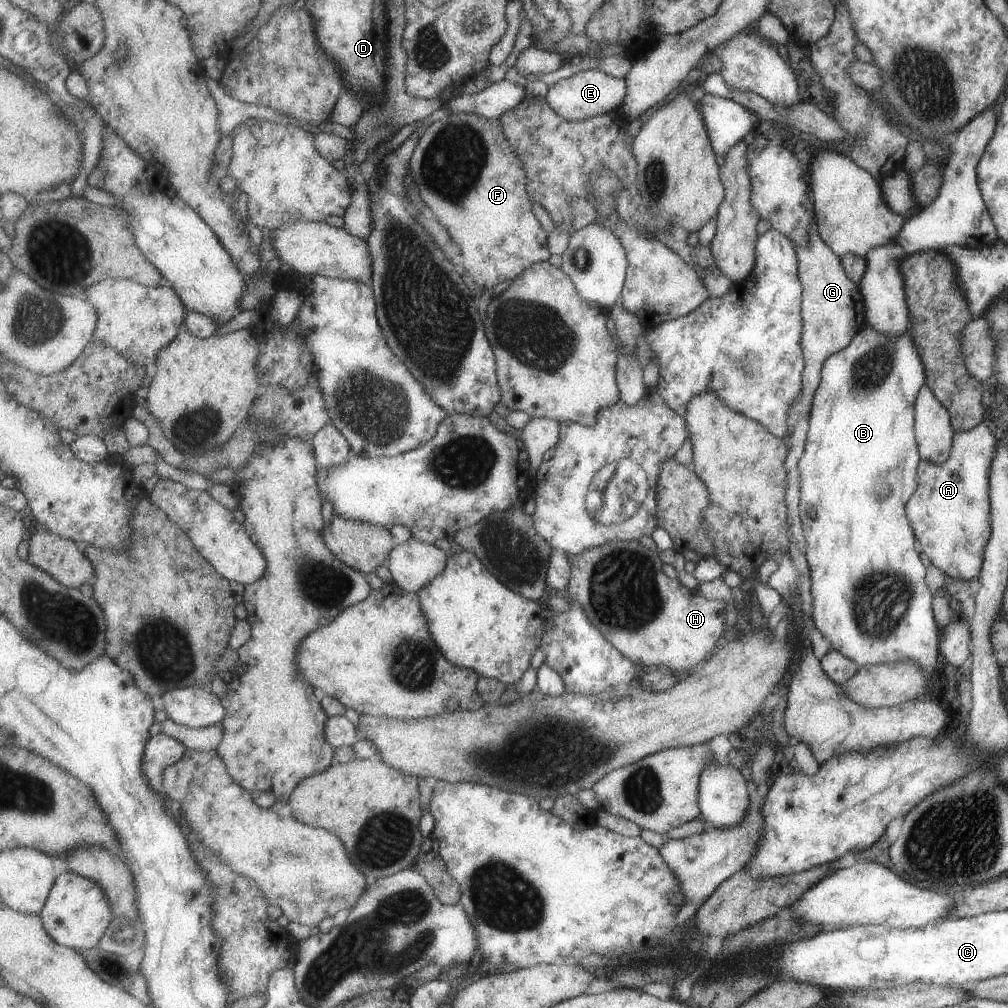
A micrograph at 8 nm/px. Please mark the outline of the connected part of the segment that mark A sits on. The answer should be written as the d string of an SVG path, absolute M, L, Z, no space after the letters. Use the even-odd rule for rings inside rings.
M983 424L954 432L949 456L940 465L924 461L919 469L919 492L907 504L906 517L915 528L921 552L935 568L957 580L970 581L981 574L981 558L990 538L989 474L995 451L995 438Z

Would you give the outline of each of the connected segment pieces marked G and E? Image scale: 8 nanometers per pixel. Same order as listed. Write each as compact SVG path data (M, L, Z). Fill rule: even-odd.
M817 224L810 226L807 246L794 245L794 251L797 253L798 279L802 283L802 334L798 341L802 347L805 370L802 371L802 394L790 406L791 432L783 438L784 442L791 435L797 420L805 414L807 405L813 402L814 390L821 382L822 364L831 354L846 347L866 320L858 285L849 279L839 257L818 235Z
M588 69L557 81L549 88L547 98L555 112L564 119L578 121L606 115L619 109L626 99L627 91L628 82L624 78L607 74L599 69Z

